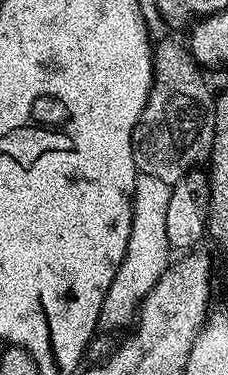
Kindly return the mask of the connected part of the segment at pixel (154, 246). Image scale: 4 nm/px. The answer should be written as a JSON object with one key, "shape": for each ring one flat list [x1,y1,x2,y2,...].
{"shape":[[138,174,133,194,131,237,127,241,127,253,115,273,115,281,111,281,111,289,107,289,107,297,103,301,102,328,125,327,128,323,130,326,138,314,141,302,149,296,161,274,169,268,171,248,167,241,166,214,172,191,172,186,159,181,159,177]]}

